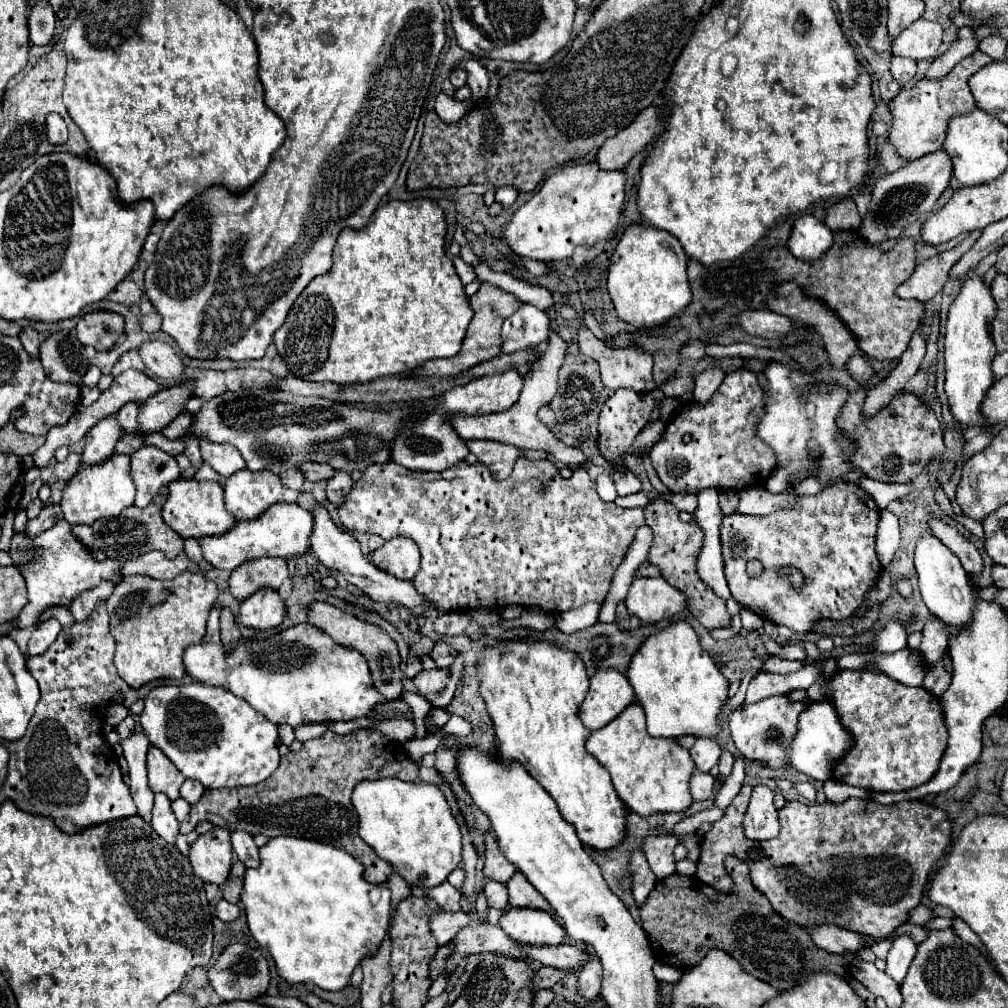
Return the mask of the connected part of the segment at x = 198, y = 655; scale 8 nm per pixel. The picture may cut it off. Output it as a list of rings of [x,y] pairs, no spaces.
[[[214,605],[208,617],[208,631],[204,639],[184,653],[184,665],[186,673],[198,679],[206,685],[220,685],[228,691],[236,693],[238,697],[246,699],[252,707],[260,709],[272,723],[282,725],[288,723],[292,727],[304,725],[304,723],[322,723],[322,721],[352,721],[362,717],[372,717],[374,707],[378,703],[384,703],[380,693],[376,693],[370,677],[370,669],[360,653],[354,653],[352,649],[340,649],[340,645],[332,645],[328,637],[324,637],[320,631],[316,631],[310,623],[294,625],[282,635],[276,635],[272,639],[264,641],[240,641],[238,649],[232,653],[224,653],[224,647],[220,645],[220,607]]]

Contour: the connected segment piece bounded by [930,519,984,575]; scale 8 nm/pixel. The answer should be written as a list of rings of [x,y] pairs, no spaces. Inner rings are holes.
[[[930,519],[930,525],[932,525],[932,533],[960,559],[962,567],[970,575],[980,575],[982,573],[982,569],[984,569],[982,557],[980,557],[978,549],[970,541],[966,541],[960,533],[956,533],[950,525],[946,525],[940,519]]]

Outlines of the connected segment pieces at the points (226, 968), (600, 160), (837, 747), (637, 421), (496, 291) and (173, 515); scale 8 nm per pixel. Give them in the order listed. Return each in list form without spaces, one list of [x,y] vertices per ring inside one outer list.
[[[234,943],[234,945],[228,945],[228,949],[224,949],[216,965],[208,971],[208,979],[214,991],[222,997],[222,1001],[234,1001],[234,999],[254,1001],[256,997],[266,995],[266,989],[270,983],[270,969],[268,969],[266,957],[258,949],[252,949],[246,943]]]
[[[650,107],[644,113],[640,113],[630,127],[620,131],[618,135],[610,137],[596,153],[596,163],[604,171],[616,171],[624,169],[628,161],[640,153],[658,133],[660,117],[658,107]]]
[[[812,701],[808,709],[800,715],[798,735],[792,741],[792,749],[788,751],[788,757],[796,771],[802,771],[816,781],[828,781],[832,777],[834,767],[852,749],[852,743],[854,743],[854,737],[842,725],[840,715],[836,713],[836,707],[830,705],[828,701]]]
[[[618,389],[602,407],[598,421],[598,449],[606,461],[614,461],[616,465],[624,465],[624,455],[632,447],[636,433],[650,421],[656,409],[656,399],[650,393],[640,393],[636,389]]]
[[[482,283],[482,287],[478,289],[478,293],[474,293],[470,297],[470,305],[474,309],[474,317],[472,317],[472,323],[468,327],[468,333],[464,337],[464,345],[462,345],[462,351],[450,359],[442,359],[440,363],[432,363],[432,361],[426,361],[424,367],[418,367],[414,371],[416,377],[448,377],[448,375],[458,375],[462,371],[468,371],[470,367],[482,363],[482,361],[488,361],[488,359],[494,359],[496,355],[500,355],[500,347],[502,347],[502,337],[500,337],[500,329],[502,329],[502,323],[506,317],[510,317],[514,311],[518,311],[518,307],[522,305],[520,299],[516,299],[512,293],[496,287],[496,285],[490,285],[490,283]]]
[[[178,479],[168,485],[168,501],[164,505],[162,517],[168,527],[172,527],[182,539],[200,539],[228,533],[236,519],[224,507],[224,489],[214,481],[194,481],[194,479]]]

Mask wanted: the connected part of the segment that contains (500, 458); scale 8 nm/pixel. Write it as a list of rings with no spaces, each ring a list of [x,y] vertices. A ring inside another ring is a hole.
[[[468,441],[466,445],[470,453],[474,453],[478,461],[496,475],[498,481],[506,479],[512,473],[514,463],[520,455],[520,449],[516,449],[514,445],[504,445],[498,441]]]

